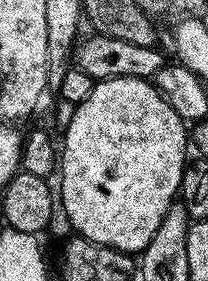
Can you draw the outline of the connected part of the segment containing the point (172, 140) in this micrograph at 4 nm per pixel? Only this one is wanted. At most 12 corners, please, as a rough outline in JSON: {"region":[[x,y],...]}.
{"region":[[152,80],[93,83],[58,152],[79,235],[154,238],[190,152]]}

